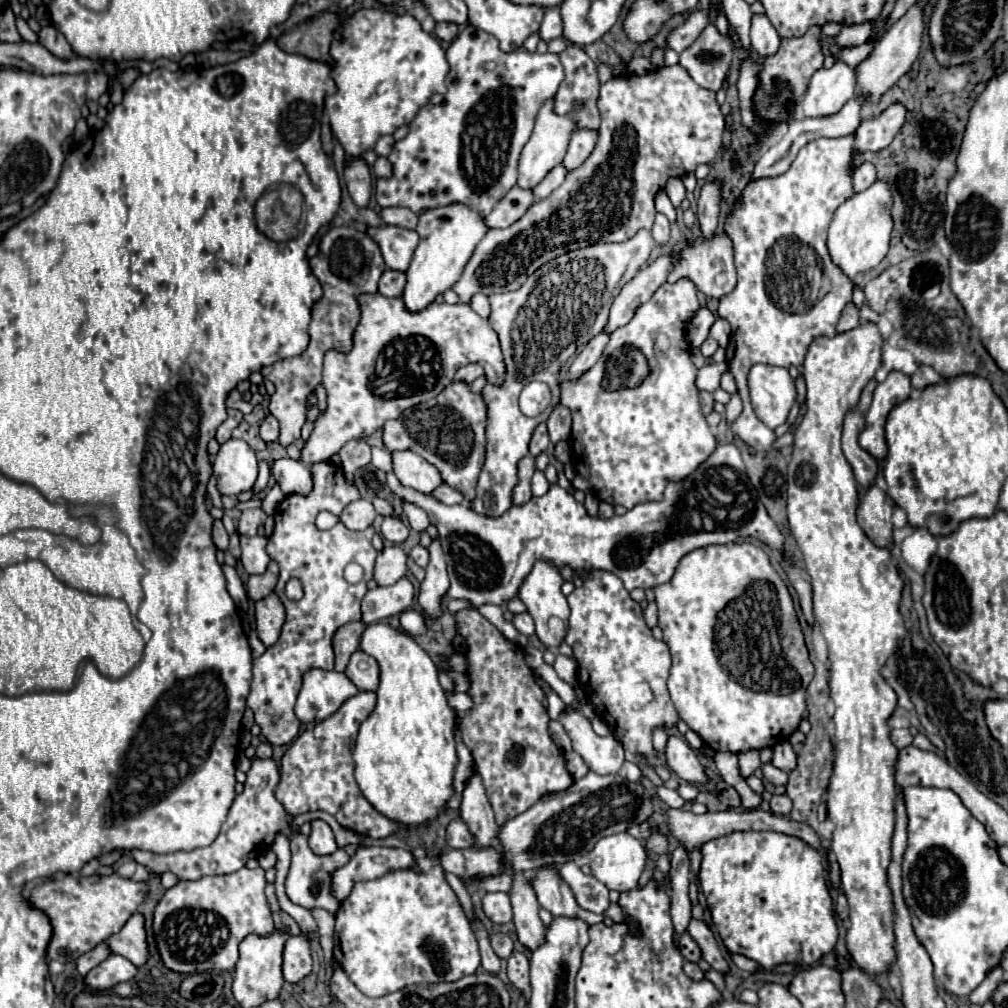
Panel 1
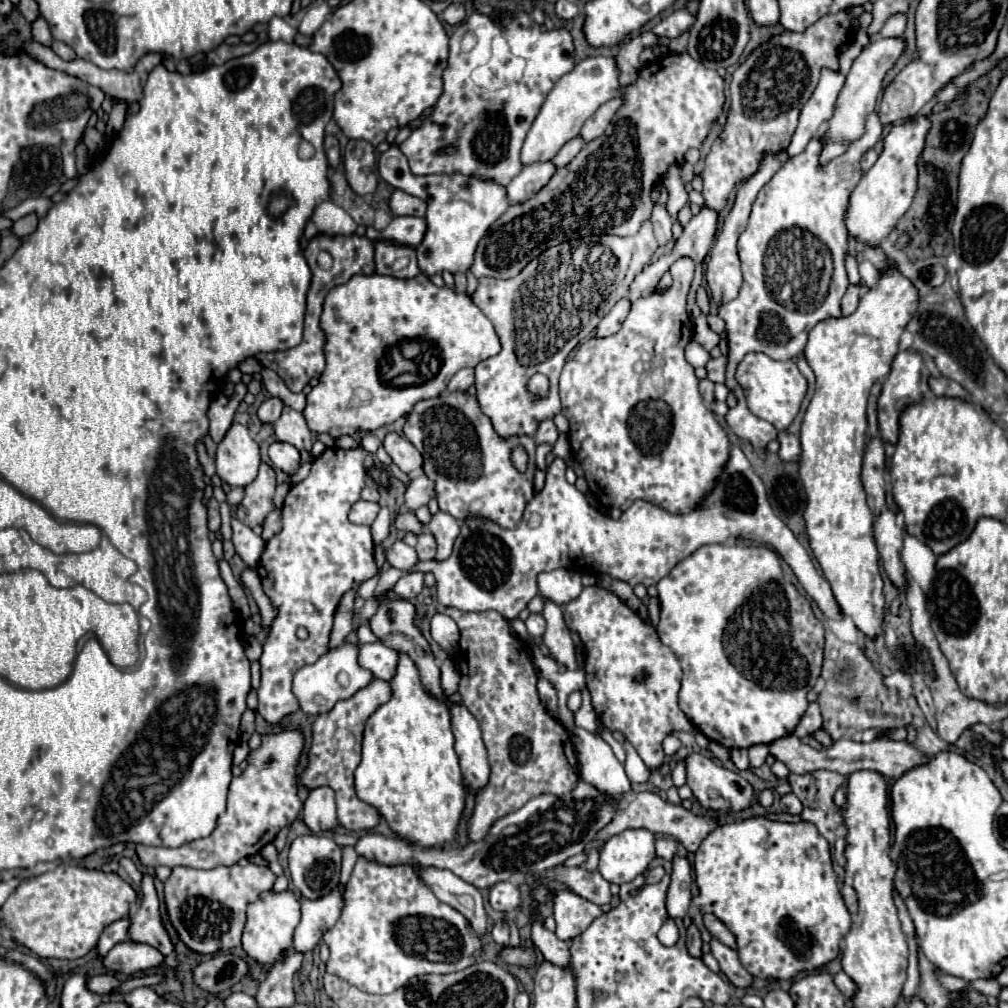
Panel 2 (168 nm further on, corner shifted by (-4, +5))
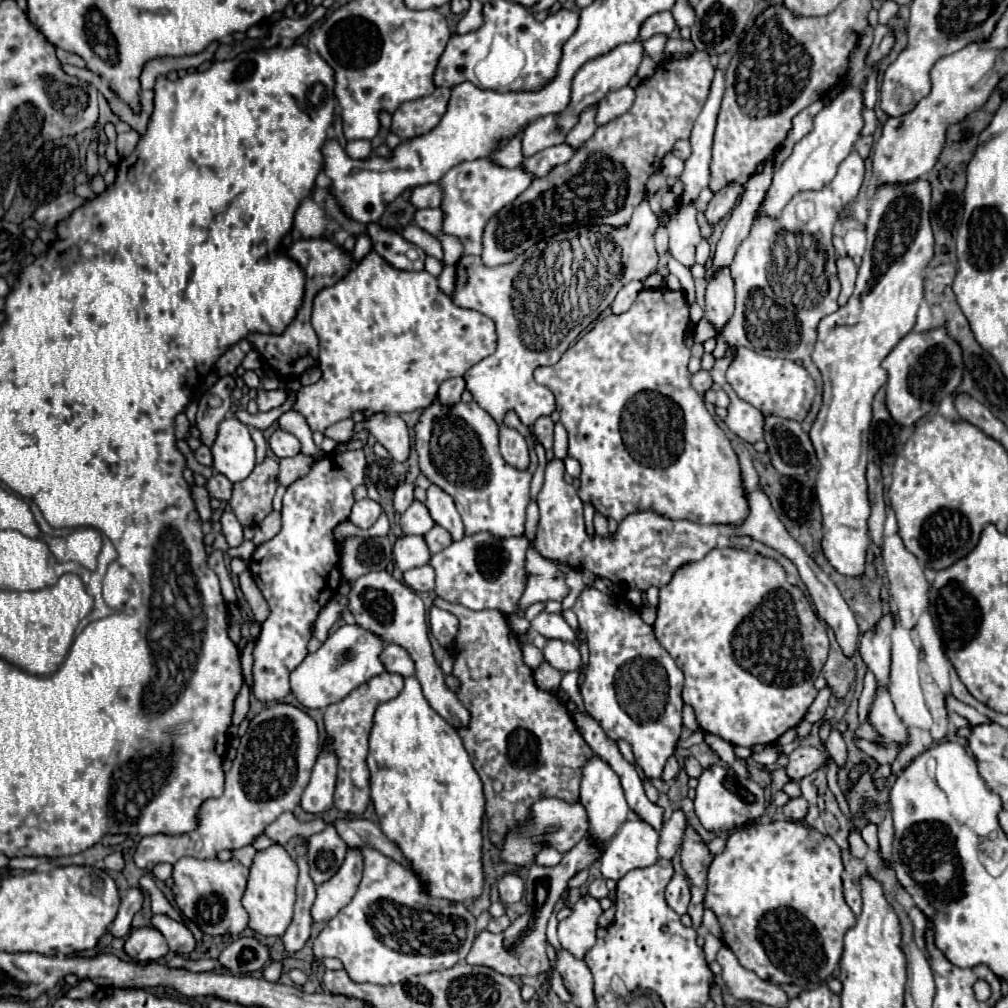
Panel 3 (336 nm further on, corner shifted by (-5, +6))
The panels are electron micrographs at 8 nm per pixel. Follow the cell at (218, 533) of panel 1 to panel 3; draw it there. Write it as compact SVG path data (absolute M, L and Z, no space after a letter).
M192 486L192 498L196 502L196 510L200 514L200 518L204 522L208 522L212 518L212 508L210 508L210 496L206 492L206 488L200 486Z

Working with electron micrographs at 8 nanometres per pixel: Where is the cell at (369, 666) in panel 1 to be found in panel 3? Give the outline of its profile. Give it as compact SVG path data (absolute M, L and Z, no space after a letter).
M386 644L382 654L380 654L380 660L382 660L386 672L400 674L400 676L412 676L414 674L414 662L402 646Z

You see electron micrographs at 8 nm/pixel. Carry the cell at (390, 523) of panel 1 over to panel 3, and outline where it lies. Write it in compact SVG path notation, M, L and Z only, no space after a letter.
M414 500L410 504L410 508L400 516L400 528L404 534L416 534L416 536L422 536L426 534L430 528L434 528L434 520L430 518L428 514L428 508Z

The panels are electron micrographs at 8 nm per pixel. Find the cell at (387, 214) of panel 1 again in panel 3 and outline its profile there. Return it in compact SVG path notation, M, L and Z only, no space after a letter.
M424 184L412 190L410 194L410 204L418 210L422 208L438 208L442 202L442 194L438 184Z

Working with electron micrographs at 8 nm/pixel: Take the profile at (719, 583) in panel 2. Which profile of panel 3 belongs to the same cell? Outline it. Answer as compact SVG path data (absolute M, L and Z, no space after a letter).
M714 548L702 560L698 560L694 564L686 564L686 568L678 568L678 572L674 574L674 580L670 580L670 584L660 588L660 604L658 604L658 618L654 622L654 632L656 632L658 642L668 650L668 654L674 658L678 668L684 672L686 684L684 684L682 700L684 700L684 704L694 708L700 728L704 732L720 736L722 740L726 740L734 746L750 748L754 744L774 744L788 728L798 726L818 694L814 688L814 682L828 658L826 626L814 614L804 592L800 588L788 584L784 568L774 558L766 558L758 552L738 550L738 548Z

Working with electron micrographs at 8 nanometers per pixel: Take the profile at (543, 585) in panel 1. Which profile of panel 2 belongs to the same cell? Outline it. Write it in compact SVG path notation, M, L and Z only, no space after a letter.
M545 601L545 611L543 617L547 621L547 631L543 635L543 645L549 649L551 657L559 663L565 665L567 669L579 669L575 661L575 649L573 640L569 635L569 629L563 621L563 611L559 605Z

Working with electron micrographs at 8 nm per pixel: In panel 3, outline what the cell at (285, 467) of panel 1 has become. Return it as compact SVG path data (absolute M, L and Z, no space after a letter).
M276 430L268 444L272 442L272 452L278 456L278 458L286 458L286 456L296 456L300 452L300 442L296 436L288 434L288 432L282 432L282 430Z

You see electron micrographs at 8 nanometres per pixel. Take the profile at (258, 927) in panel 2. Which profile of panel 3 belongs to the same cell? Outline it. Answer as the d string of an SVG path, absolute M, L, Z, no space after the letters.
M272 844L268 850L256 854L254 864L250 868L248 888L242 898L242 906L250 914L248 926L254 932L262 936L282 936L286 932L294 914L296 882L298 882L298 866L280 844Z

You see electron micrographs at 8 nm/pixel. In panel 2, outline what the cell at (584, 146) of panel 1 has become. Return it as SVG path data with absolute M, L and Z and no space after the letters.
M621 95L615 97L615 99L611 99L611 101L607 101L607 103L603 103L603 105L597 109L597 113L585 121L585 125L583 125L583 129L581 129L581 137L583 137L585 141L597 139L597 137L605 131L605 127L611 123L611 119L613 119L615 111L621 107L621 103L623 103L623 97L621 97Z

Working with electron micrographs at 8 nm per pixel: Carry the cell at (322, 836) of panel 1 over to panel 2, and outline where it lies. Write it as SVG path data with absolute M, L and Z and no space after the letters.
M315 787L303 805L303 821L313 833L329 831L337 825L335 793L331 787Z

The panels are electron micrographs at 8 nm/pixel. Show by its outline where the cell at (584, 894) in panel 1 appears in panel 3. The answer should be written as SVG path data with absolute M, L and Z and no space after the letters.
M596 878L592 884L590 884L590 896L594 896L596 900L602 900L608 896L608 888L606 888L606 882L602 878Z

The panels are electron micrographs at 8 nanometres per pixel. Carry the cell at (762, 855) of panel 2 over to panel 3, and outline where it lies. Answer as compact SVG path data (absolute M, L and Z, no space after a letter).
M754 822L736 828L722 854L716 854L708 868L704 908L710 908L722 928L722 942L738 956L740 964L772 984L796 984L814 988L838 966L844 948L844 934L856 924L856 916L842 894L840 848L830 836L796 822Z

